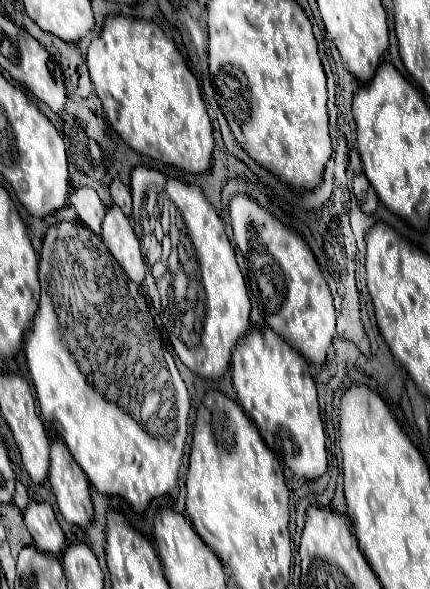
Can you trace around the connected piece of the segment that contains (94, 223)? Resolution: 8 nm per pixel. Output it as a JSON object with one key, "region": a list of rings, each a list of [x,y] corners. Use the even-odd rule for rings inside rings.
{"region":[[[73,187],[69,193],[69,203],[75,207],[79,219],[95,233],[101,233],[101,221],[105,215],[105,207],[91,187]]]}

